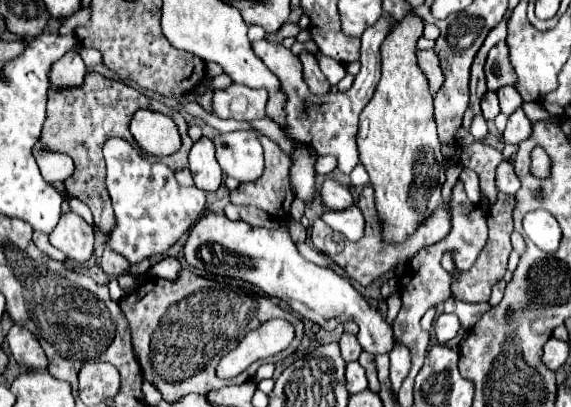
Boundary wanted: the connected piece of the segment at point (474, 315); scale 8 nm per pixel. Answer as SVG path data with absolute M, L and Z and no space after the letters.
M452 297L444 303L444 313L454 313L454 315L458 315L460 325L462 325L464 329L474 327L474 323L476 323L486 311L490 311L490 305L488 305L488 303L476 303L476 305L472 305L472 303L462 303L462 301L458 301L458 299L452 299Z

